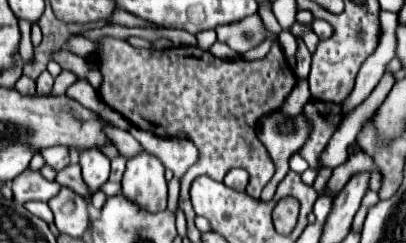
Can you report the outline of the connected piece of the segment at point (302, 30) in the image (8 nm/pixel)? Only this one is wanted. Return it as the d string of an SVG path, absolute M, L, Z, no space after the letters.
M295 22L294 25L291 27L291 32L292 34L294 34L295 37L302 38L311 54L314 53L320 39L312 30L311 25L303 25Z

